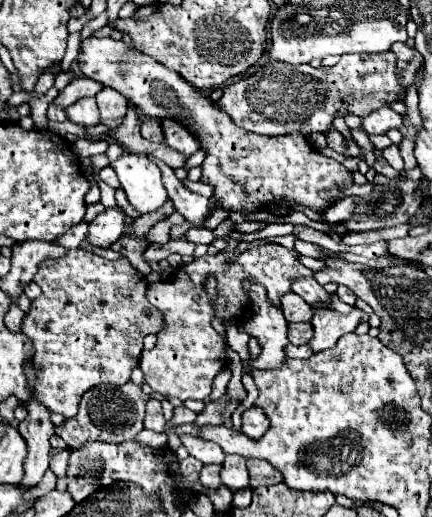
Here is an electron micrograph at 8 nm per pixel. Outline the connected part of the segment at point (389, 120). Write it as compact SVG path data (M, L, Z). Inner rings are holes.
M380 108L362 120L362 128L368 134L386 134L392 128L400 128L404 124L404 116L394 112L392 108Z

